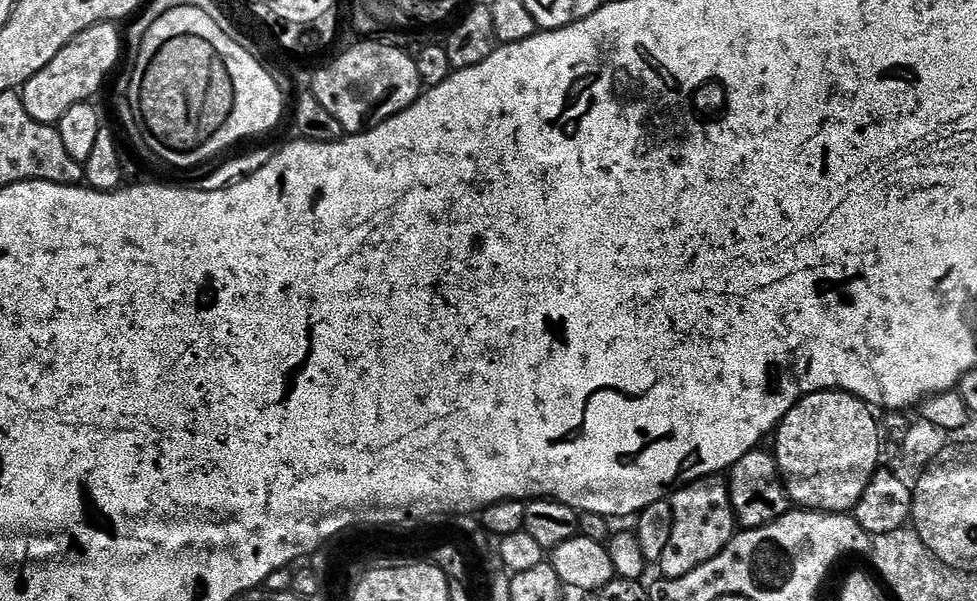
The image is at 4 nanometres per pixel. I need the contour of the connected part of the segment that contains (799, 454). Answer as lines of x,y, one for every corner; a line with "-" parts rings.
825,390
810,392
794,405
774,429
774,455
780,475
793,505
804,510
848,514
862,498
863,491
875,475
880,460
881,425
872,417
873,409
850,392

